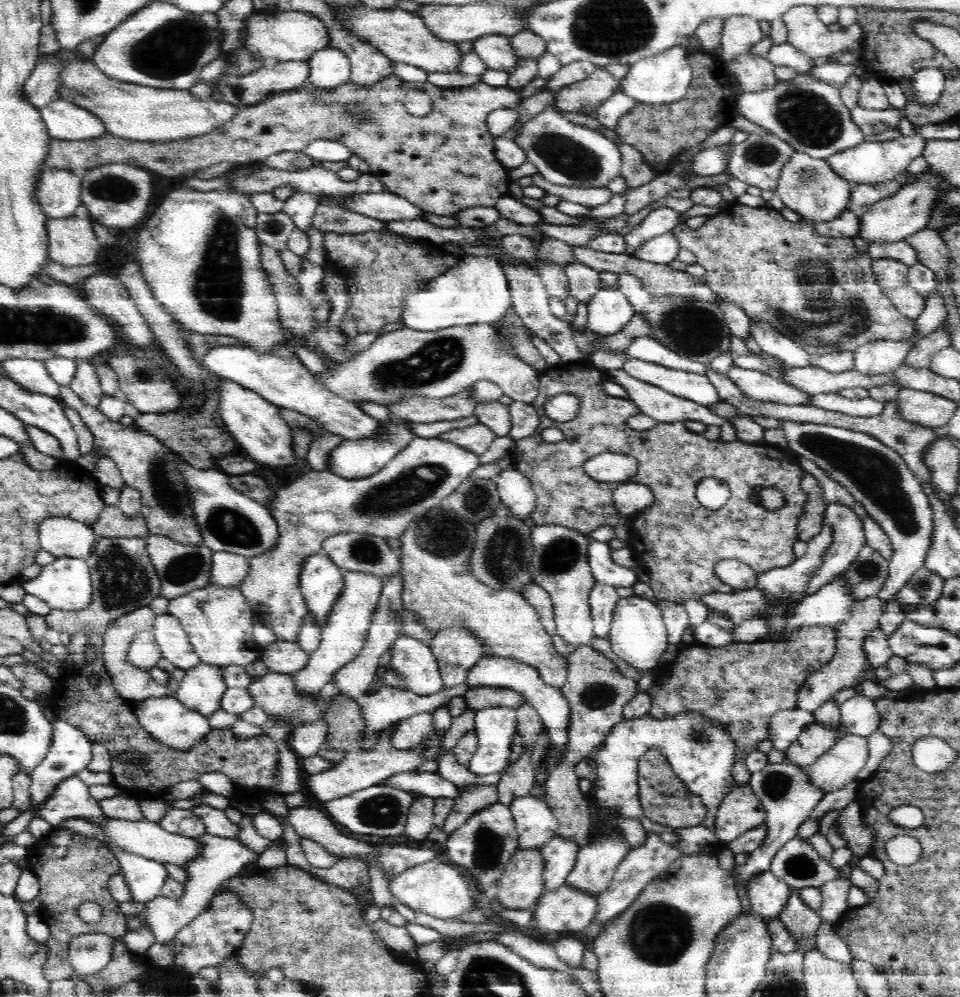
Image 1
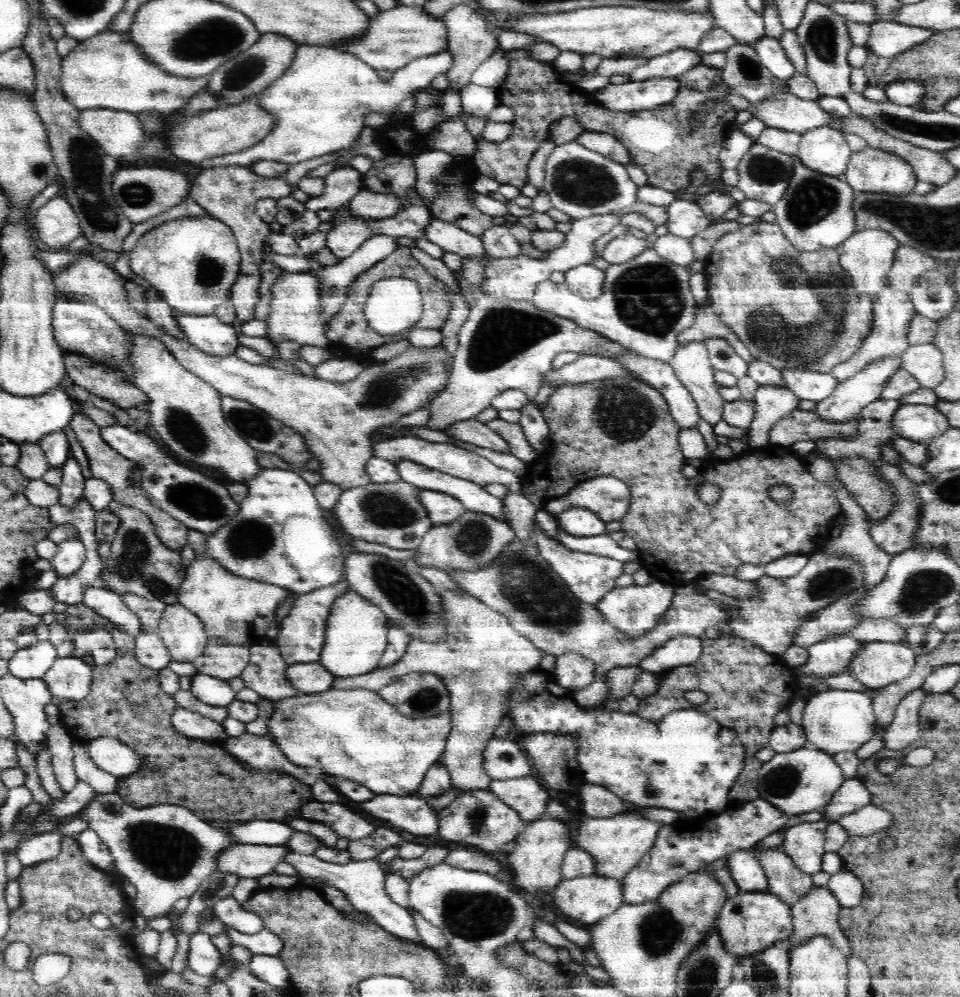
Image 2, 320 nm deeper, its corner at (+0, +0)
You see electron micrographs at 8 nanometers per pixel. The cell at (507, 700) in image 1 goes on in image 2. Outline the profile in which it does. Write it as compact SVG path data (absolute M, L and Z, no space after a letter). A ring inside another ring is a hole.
M331 689L312 695L299 693L296 697L275 702L274 706L275 712L267 722L269 735L290 762L304 767L320 768L324 773L352 780L366 786L373 794L380 795L416 795L427 770L440 760L445 751L452 728L450 710L440 717L412 720L400 715L394 706L380 697L379 692L365 689Z

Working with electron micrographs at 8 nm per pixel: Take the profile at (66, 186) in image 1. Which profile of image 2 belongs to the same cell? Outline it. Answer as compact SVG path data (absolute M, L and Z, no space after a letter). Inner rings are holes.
M64 196L50 200L40 208L33 224L35 239L48 245L48 248L67 246L83 235L76 212Z

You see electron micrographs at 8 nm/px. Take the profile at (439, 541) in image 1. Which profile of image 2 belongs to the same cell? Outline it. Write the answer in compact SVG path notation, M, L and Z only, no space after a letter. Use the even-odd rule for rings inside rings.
M444 590L444 592L438 591L438 594L442 599L444 617L446 617L446 639L444 641L426 643L410 636L411 642L408 644L407 652L398 663L384 669L376 668L373 672L361 676L336 677L333 689L365 689L379 692L380 688L391 684L392 680L408 674L426 673L440 677L451 699L449 710L450 715L452 715L450 716L452 728L445 744L445 751L440 758L444 767L450 772L451 787L460 791L460 793L470 792L470 790L489 791L492 780L483 767L484 748L500 725L503 715L506 714L509 698L512 696L512 690L518 688L520 676L524 676L528 672L534 672L536 668L539 668L545 653L536 648L534 642L528 640L523 634L516 632L515 627L512 626L512 623L504 614L491 609L467 591L450 592Z

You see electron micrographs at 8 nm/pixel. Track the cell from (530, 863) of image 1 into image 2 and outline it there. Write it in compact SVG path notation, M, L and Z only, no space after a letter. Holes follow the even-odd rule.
M540 817L526 824L525 829L515 838L516 846L508 854L513 880L525 891L552 893L563 879L562 864L566 852L573 846L568 825L554 817Z

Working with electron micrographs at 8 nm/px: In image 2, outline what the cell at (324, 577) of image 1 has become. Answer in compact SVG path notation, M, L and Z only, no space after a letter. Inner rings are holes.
M261 467L247 485L248 494L239 502L236 516L207 536L204 554L236 576L276 584L299 595L340 582L344 551L326 523L313 487L300 473Z

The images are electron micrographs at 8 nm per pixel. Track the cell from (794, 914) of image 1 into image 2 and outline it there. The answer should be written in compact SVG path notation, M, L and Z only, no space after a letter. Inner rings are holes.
M760 847L756 858L765 870L770 893L792 906L814 887L811 875L796 868L794 861L781 848Z

